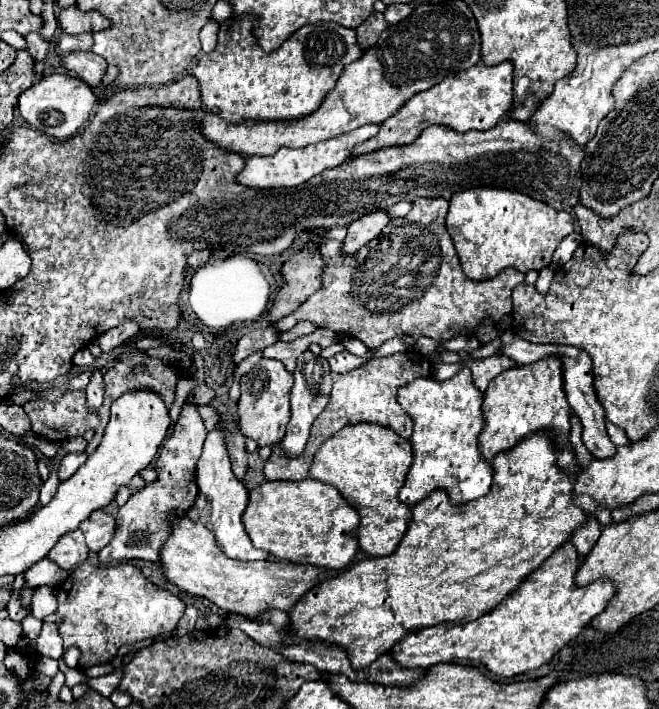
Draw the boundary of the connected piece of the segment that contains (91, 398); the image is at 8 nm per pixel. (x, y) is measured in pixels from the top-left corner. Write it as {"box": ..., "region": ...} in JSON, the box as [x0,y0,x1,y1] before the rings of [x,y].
{"box":[86,368,104,408],"region":[[[98,368],[92,370],[90,382],[86,386],[86,404],[88,408],[100,408],[104,402],[104,382],[102,382],[102,372]]]}

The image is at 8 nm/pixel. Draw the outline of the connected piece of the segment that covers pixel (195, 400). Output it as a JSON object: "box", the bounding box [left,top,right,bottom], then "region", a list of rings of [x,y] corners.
{"box":[190,386,214,406],"region":[[[198,386],[198,388],[194,388],[192,394],[190,394],[190,402],[192,402],[192,404],[198,404],[198,406],[208,404],[212,398],[214,398],[214,390],[210,390],[208,386]]]}

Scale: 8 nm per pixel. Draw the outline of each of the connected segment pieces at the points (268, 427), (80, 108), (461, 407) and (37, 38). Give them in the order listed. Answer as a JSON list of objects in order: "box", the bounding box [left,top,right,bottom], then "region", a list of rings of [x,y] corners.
[{"box":[238,358,294,446],"region":[[[262,358],[250,372],[240,378],[242,396],[238,400],[240,432],[248,438],[254,438],[258,446],[274,446],[282,440],[286,424],[290,420],[290,388],[294,384],[292,372],[286,372],[286,366],[274,358]]]},{"box":[18,74,96,140],"region":[[[50,74],[20,94],[18,110],[20,110],[22,118],[36,132],[64,140],[76,132],[80,132],[88,124],[94,104],[96,104],[96,96],[84,80],[66,76],[66,74]]]},{"box":[398,368,494,504],"region":[[[470,368],[440,382],[434,378],[418,378],[398,392],[398,402],[414,420],[414,434],[410,438],[414,448],[414,462],[400,490],[400,500],[416,504],[434,490],[446,490],[454,504],[486,496],[494,478],[492,464],[484,460],[478,448],[478,436],[484,430],[482,412],[484,394],[474,386]]]},{"box":[26,32,50,62],"region":[[[36,32],[36,34],[28,34],[28,36],[26,36],[26,42],[28,42],[28,52],[32,54],[32,58],[34,58],[36,62],[40,62],[40,60],[46,58],[50,44],[44,42],[38,32]]]}]

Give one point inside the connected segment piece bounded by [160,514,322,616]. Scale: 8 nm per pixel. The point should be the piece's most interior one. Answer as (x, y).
(191, 558)

